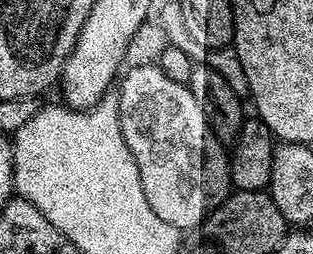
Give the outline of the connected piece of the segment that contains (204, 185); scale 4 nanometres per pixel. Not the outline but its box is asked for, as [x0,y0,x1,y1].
[116,63,231,230]

